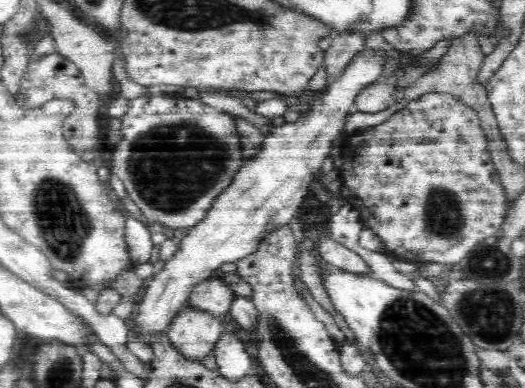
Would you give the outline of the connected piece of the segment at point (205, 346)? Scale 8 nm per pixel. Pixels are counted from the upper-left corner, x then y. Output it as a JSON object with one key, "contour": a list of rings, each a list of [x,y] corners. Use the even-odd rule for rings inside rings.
{"contour":[[[188,301],[177,308],[166,330],[169,340],[185,356],[196,360],[209,354],[224,328],[218,315]]]}

